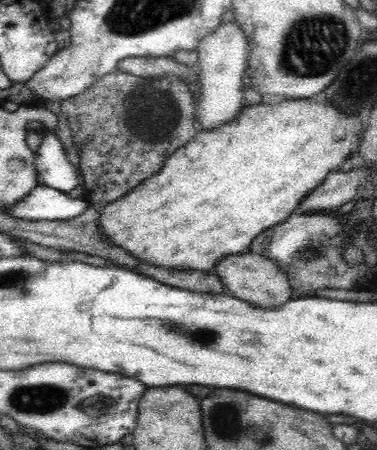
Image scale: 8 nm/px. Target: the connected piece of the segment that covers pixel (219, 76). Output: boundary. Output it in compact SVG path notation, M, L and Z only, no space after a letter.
M231 20L220 24L197 45L197 89L194 119L208 130L219 128L226 121L232 122L243 108L243 76L247 67L248 40L241 26Z

